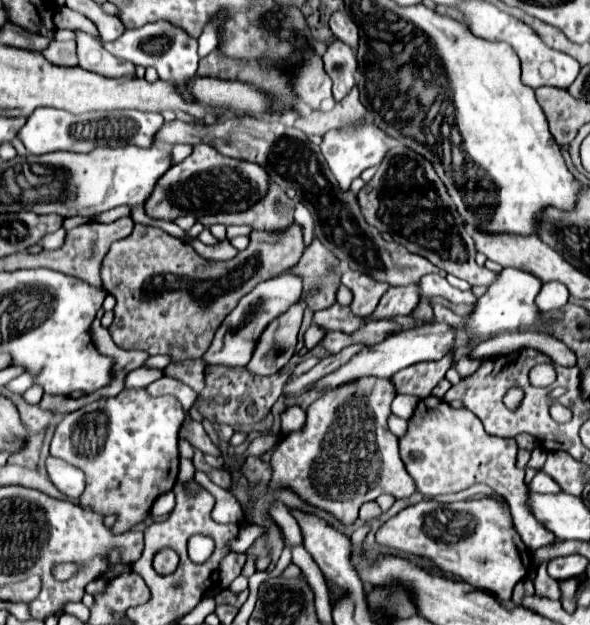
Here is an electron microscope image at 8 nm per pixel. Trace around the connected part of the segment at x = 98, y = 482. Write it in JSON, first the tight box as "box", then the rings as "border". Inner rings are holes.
{"box":[50,388,186,534],"border":[[[144,388],[122,390],[118,396],[100,398],[76,412],[64,414],[56,426],[50,454],[74,464],[76,468],[82,468],[86,476],[86,488],[80,496],[80,506],[102,516],[116,514],[112,532],[124,534],[150,516],[150,506],[160,494],[166,494],[174,488],[178,478],[178,430],[184,418],[186,414],[182,404],[174,396],[150,396]]]}

